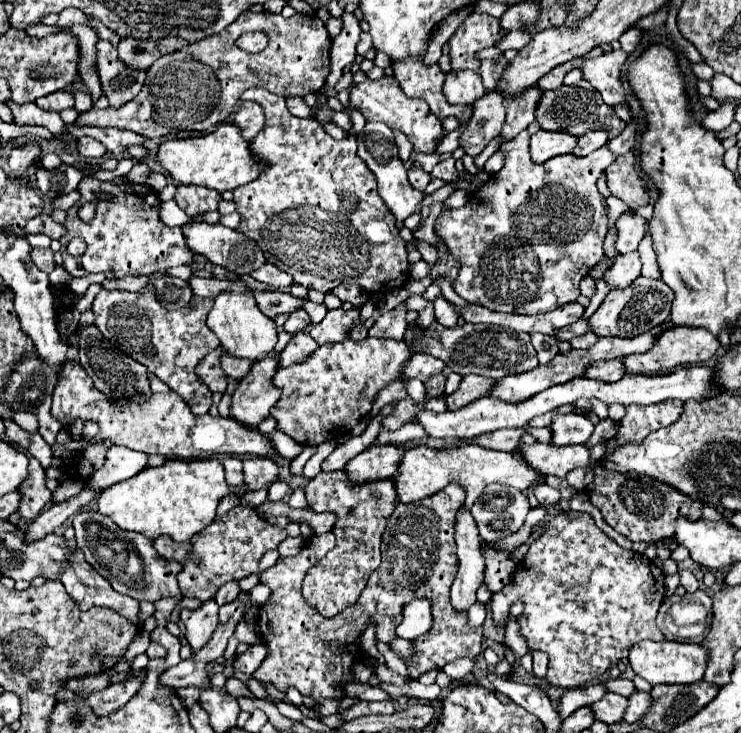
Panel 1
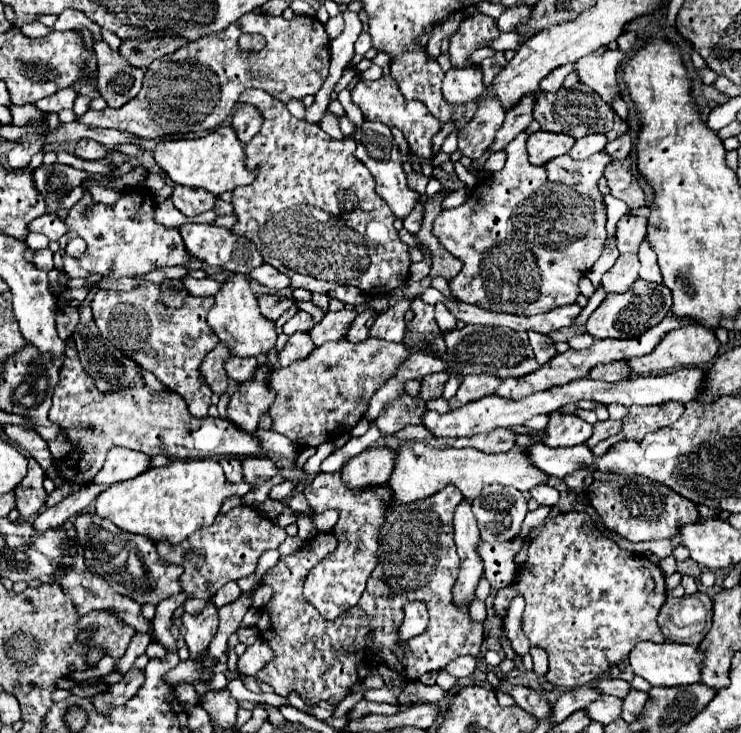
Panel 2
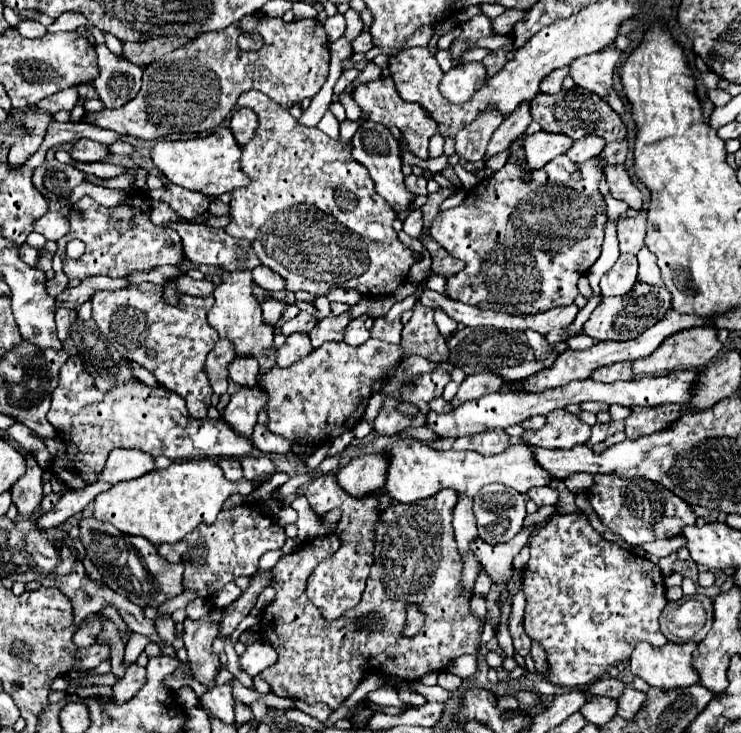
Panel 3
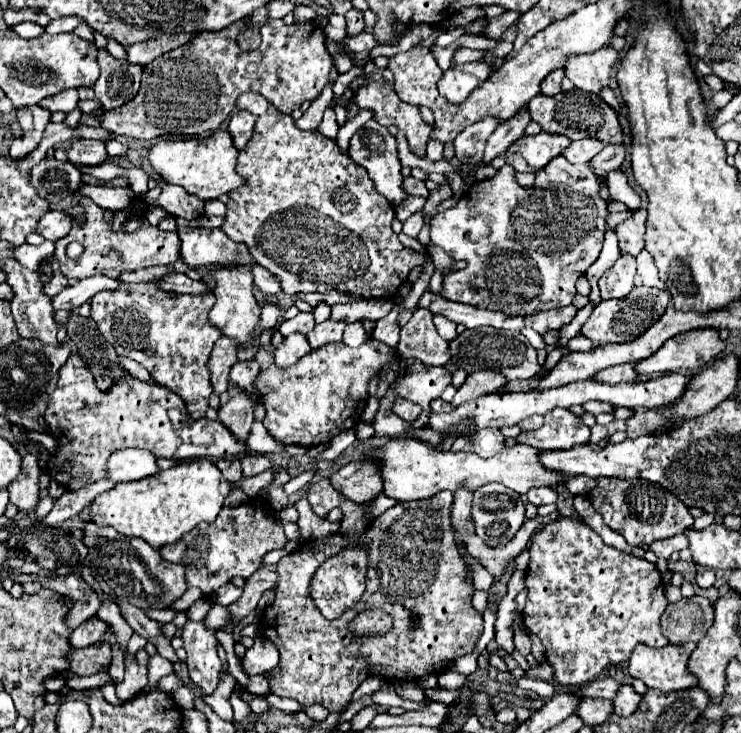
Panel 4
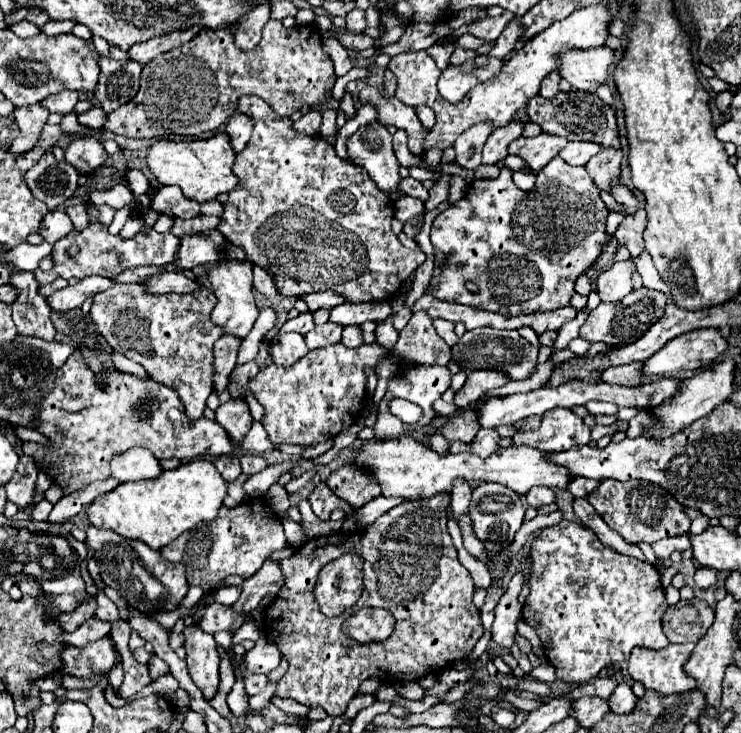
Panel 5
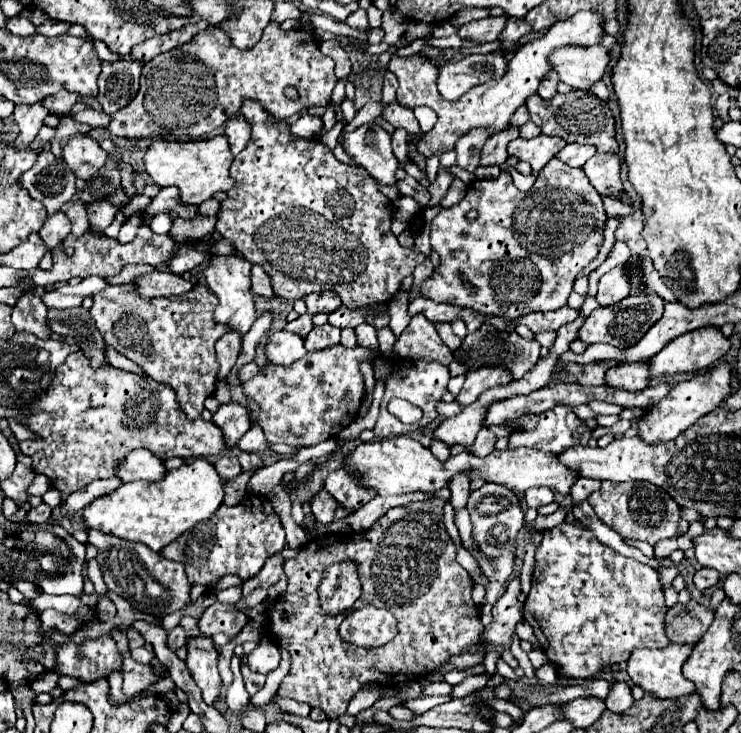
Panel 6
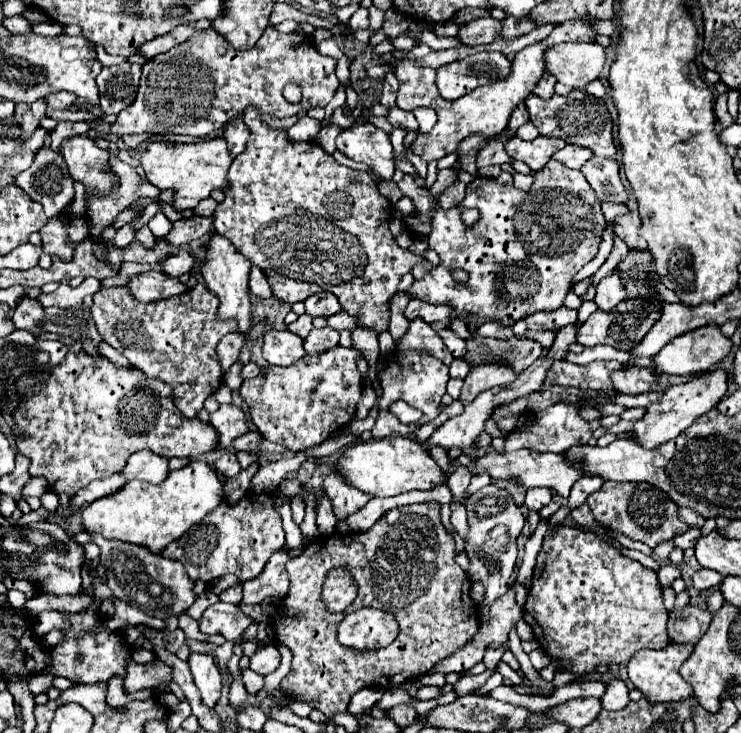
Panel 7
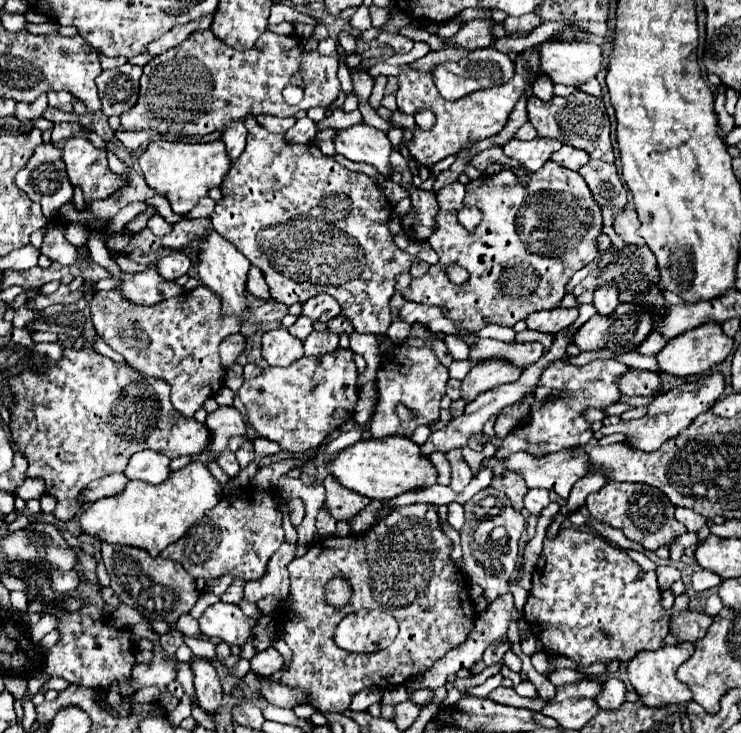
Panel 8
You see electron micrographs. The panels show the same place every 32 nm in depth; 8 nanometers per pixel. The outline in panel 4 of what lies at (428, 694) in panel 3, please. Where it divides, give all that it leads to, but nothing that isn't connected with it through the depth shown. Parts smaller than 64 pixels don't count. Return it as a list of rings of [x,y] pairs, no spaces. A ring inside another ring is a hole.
[[[421,687],[426,698],[431,701],[441,702],[444,704],[451,704],[458,700],[460,695],[460,689],[446,690],[439,687],[435,688],[423,688]]]

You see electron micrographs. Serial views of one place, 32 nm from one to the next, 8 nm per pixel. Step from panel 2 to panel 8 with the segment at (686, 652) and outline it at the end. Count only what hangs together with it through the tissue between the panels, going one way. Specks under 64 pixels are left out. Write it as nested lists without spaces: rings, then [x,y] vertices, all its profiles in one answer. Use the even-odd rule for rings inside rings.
[[[676,644],[676,646],[664,646],[660,650],[642,650],[628,662],[628,680],[640,694],[644,704],[656,708],[666,704],[684,704],[692,700],[688,684],[676,678],[676,670],[692,656],[692,652],[694,644]]]

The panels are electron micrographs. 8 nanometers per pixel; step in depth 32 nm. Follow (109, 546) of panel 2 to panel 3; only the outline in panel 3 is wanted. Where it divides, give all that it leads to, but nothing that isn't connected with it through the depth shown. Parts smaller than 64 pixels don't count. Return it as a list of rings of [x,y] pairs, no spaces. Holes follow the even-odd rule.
[[[82,518],[80,524],[80,542],[86,548],[86,558],[98,570],[98,578],[104,580],[114,592],[126,596],[138,606],[158,608],[162,602],[184,592],[180,564],[168,564],[156,550],[154,544],[142,536],[122,534],[110,522],[100,522],[96,518]]]

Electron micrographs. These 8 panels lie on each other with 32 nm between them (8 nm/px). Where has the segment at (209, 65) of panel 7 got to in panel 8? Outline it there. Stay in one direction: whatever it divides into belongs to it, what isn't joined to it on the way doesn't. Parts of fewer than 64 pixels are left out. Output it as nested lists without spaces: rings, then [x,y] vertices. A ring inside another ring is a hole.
[[[200,30],[200,32],[194,32],[188,40],[184,40],[184,44],[170,48],[168,52],[152,58],[144,66],[144,74],[140,82],[140,98],[128,112],[120,114],[120,132],[154,130],[158,134],[172,132],[172,134],[188,134],[188,136],[206,136],[226,128],[232,120],[242,120],[248,112],[294,116],[298,110],[308,110],[312,106],[328,108],[328,104],[340,92],[340,80],[336,76],[338,62],[340,62],[338,56],[322,56],[316,50],[306,52],[302,38],[296,34],[284,36],[284,34],[266,30],[252,50],[240,52],[240,50],[228,48],[228,44],[216,38],[214,32]],[[296,74],[300,74],[304,80],[304,100],[298,106],[290,106],[284,102],[282,90]]]

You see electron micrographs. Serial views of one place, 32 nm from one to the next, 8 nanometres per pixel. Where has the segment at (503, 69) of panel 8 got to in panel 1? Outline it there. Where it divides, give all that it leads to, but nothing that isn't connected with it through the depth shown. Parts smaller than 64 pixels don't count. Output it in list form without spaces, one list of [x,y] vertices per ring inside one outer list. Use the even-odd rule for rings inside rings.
[[[448,72],[444,82],[444,96],[448,104],[474,104],[484,96],[482,78],[478,72]]]

